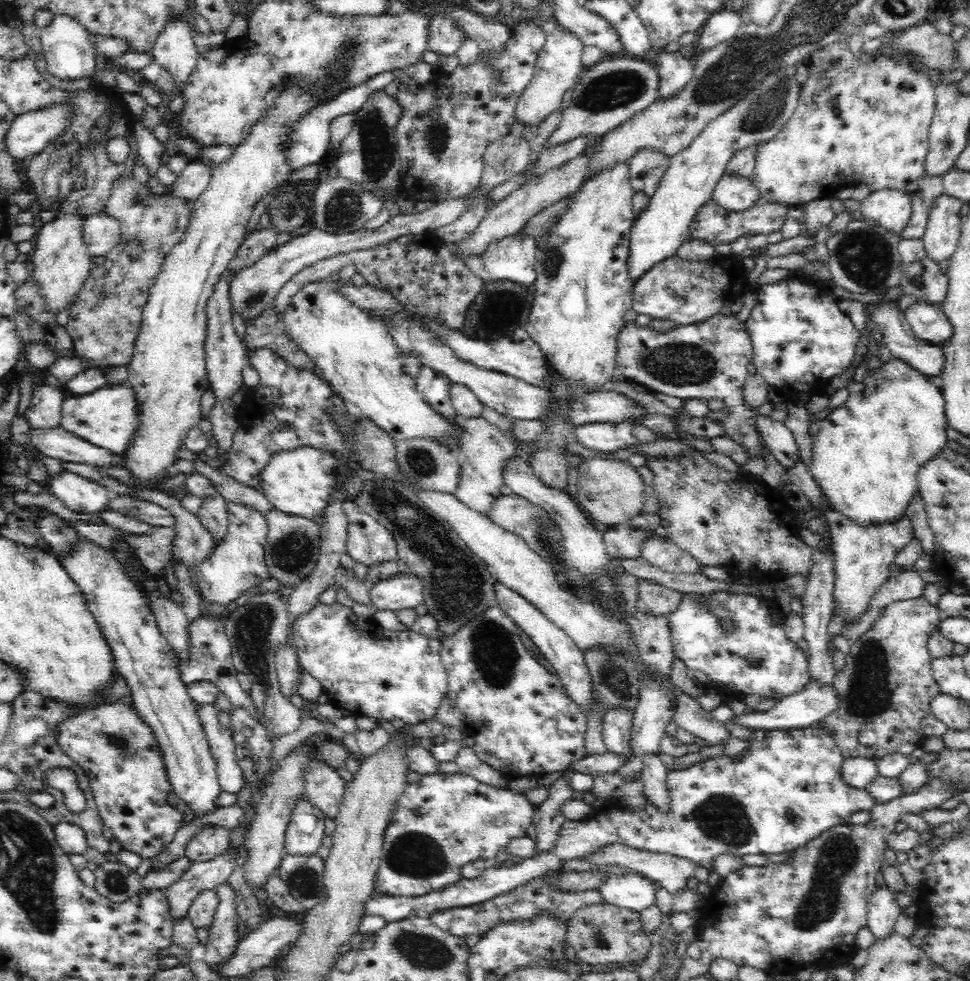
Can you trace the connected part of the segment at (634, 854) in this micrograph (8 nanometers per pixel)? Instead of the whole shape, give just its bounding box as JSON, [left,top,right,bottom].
[591,845,698,898]

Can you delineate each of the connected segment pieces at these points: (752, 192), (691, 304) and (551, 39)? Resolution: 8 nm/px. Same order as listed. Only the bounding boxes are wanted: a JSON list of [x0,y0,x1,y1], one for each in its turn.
[[711,172,760,210],[631,254,749,327],[514,22,585,125]]

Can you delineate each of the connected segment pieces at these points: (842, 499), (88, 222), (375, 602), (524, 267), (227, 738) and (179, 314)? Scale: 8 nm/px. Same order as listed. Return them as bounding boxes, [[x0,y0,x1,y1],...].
[[810,354,948,525],[83,212,121,258],[369,574,422,610],[483,237,534,290],[197,704,246,796],[126,39,360,480]]

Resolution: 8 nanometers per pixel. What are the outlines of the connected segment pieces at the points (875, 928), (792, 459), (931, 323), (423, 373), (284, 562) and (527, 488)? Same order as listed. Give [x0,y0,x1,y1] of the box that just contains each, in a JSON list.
[[866,886,901,946],[758,415,801,471],[904,301,954,346],[415,365,455,416],[265,507,321,590],[505,458,612,575]]

